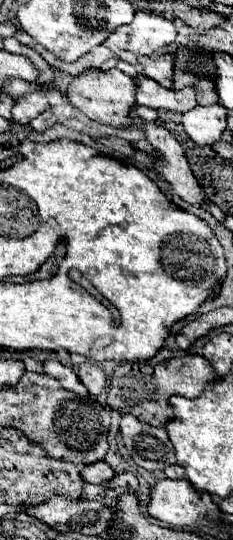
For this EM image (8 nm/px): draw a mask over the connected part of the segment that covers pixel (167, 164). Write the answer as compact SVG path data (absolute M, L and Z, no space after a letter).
M148 122L144 124L144 132L148 136L148 142L162 154L162 160L154 160L156 170L170 182L172 190L186 202L200 206L200 200L204 200L204 192L196 178L190 172L188 160L184 156L184 150L180 142L174 138L172 132L168 132L164 126Z

